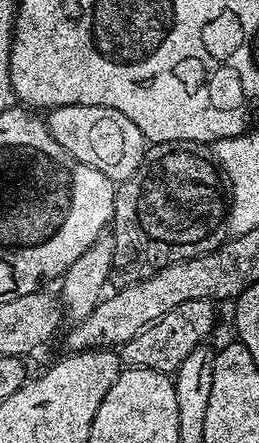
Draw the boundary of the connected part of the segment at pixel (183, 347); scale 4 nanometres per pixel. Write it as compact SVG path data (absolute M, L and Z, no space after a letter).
M209 299L190 300L178 304L170 312L166 312L156 322L151 322L138 336L119 347L118 353L121 363L125 367L138 370L156 370L160 374L172 376L179 368L182 361L186 360L190 352L194 352L196 346L205 341L204 337L212 330L216 322L216 310Z

